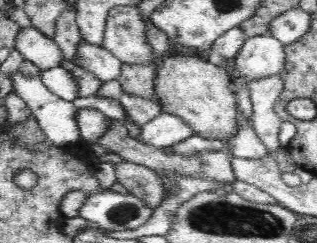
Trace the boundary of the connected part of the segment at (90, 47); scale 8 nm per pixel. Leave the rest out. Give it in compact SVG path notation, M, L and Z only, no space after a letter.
M82 39L78 43L76 65L93 73L96 79L104 83L119 80L123 63L103 46L98 47Z

